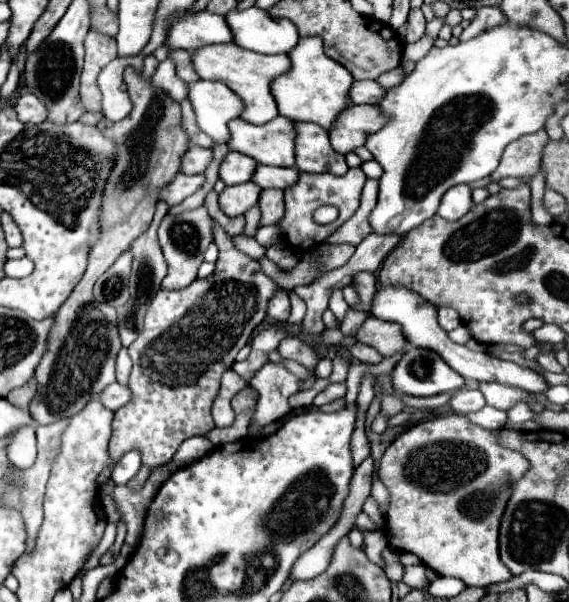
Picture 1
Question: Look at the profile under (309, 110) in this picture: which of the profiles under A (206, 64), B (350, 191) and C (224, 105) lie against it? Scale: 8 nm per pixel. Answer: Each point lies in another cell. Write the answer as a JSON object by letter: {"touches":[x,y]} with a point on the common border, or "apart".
{"A":{"touches":[272,81]},"B":"apart","C":"apart"}

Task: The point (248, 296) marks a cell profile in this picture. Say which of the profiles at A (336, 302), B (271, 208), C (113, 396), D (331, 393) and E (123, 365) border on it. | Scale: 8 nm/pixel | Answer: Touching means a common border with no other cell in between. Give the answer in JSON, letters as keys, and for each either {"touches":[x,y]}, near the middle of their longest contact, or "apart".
{"A":"apart","B":"apart","C":{"touches":[128,401]},"D":"apart","E":{"touches":[131,365]}}

